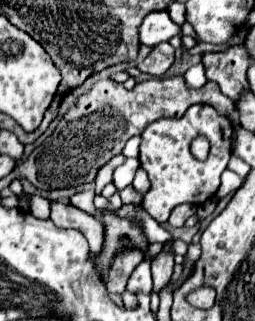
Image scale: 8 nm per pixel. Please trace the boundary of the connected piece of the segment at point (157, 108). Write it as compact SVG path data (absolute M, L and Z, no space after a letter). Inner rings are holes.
M174 76L140 82L134 90L126 90L114 80L100 80L88 94L80 96L74 108L68 110L52 136L48 136L30 158L18 166L18 174L42 190L94 182L98 170L122 152L128 138L140 134L150 122L162 116L182 116L196 102L210 104L223 116L229 116L234 109L234 101L222 94L220 86L214 82L206 82L200 90L190 90L182 76Z

